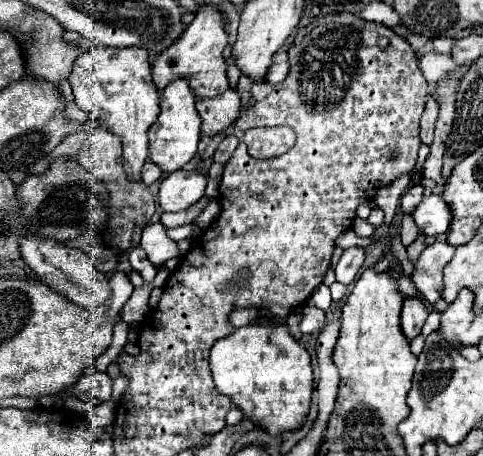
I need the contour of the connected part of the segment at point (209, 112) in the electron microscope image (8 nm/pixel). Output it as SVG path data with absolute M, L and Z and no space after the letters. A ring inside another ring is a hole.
M227 89L219 97L205 97L197 101L197 111L203 119L203 133L219 133L233 125L241 115L241 99L233 89Z

